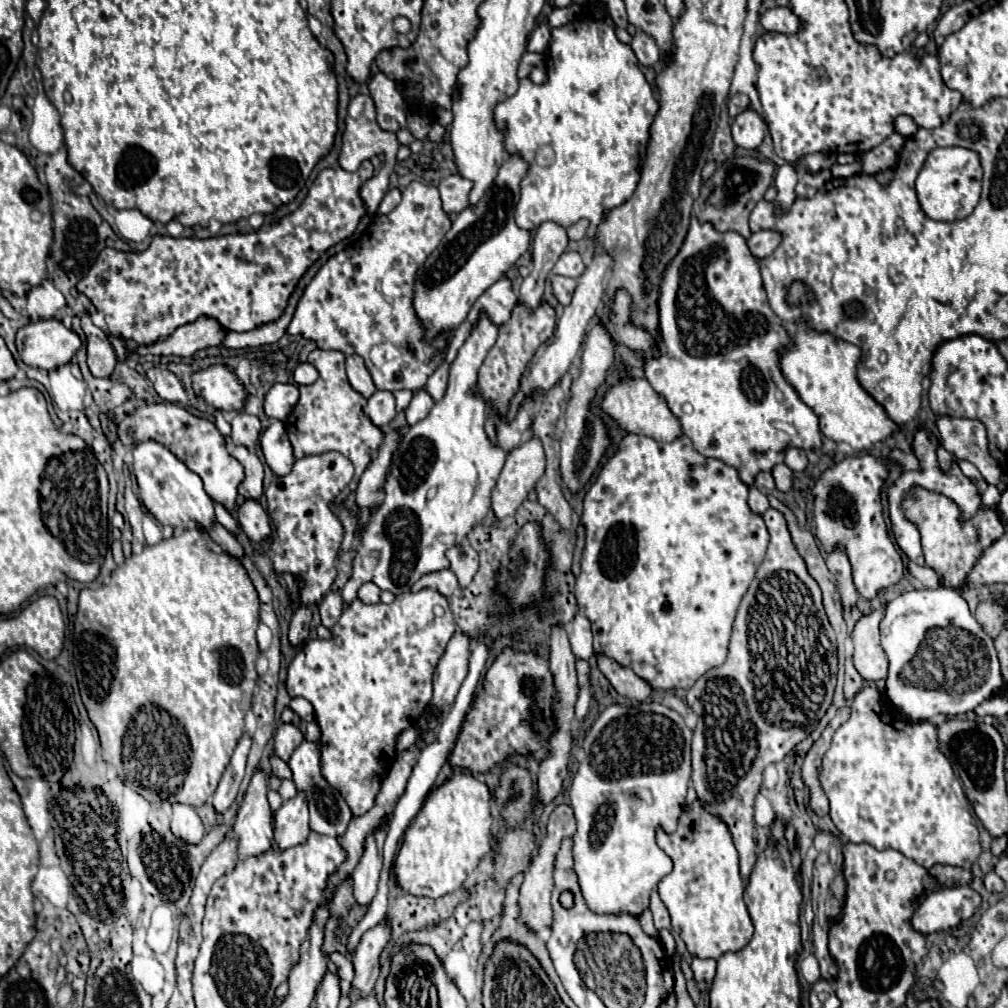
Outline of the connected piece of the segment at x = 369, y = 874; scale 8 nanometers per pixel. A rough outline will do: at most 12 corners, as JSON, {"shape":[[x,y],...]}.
{"shape":[[381,828],[367,838],[353,872],[353,896],[369,906],[383,868]]}

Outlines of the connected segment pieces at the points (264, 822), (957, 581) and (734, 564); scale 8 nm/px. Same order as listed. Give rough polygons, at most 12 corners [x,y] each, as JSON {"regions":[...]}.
{"regions":[[[257,770],[233,832],[239,862],[273,844],[267,776]],[[917,488],[905,514],[925,566],[945,586],[969,584],[1005,534],[995,508],[963,518],[951,498]],[[629,434],[583,502],[595,654],[727,658],[769,534],[739,472]]]}

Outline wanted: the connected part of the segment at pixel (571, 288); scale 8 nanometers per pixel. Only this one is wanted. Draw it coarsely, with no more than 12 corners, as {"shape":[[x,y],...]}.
{"shape":[[551,276],[555,298],[567,306],[577,282],[567,276]]}

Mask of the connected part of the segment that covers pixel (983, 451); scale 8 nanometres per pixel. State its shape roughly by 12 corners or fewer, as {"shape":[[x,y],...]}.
{"shape":[[937,416],[945,450],[1001,490],[979,420]]}

